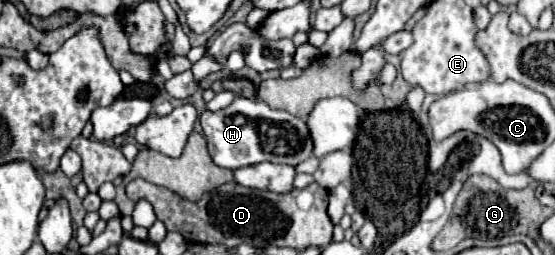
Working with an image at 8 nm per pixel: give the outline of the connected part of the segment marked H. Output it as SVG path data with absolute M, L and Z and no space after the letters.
M235 97L235 101L221 109L221 111L205 111L201 117L203 135L209 145L209 153L213 161L219 167L227 169L239 169L247 165L255 165L261 161L271 163L285 163L285 165L297 165L311 157L311 137L307 131L307 125L301 117L295 117L287 111L271 109L267 103L259 99L247 99L247 97Z

